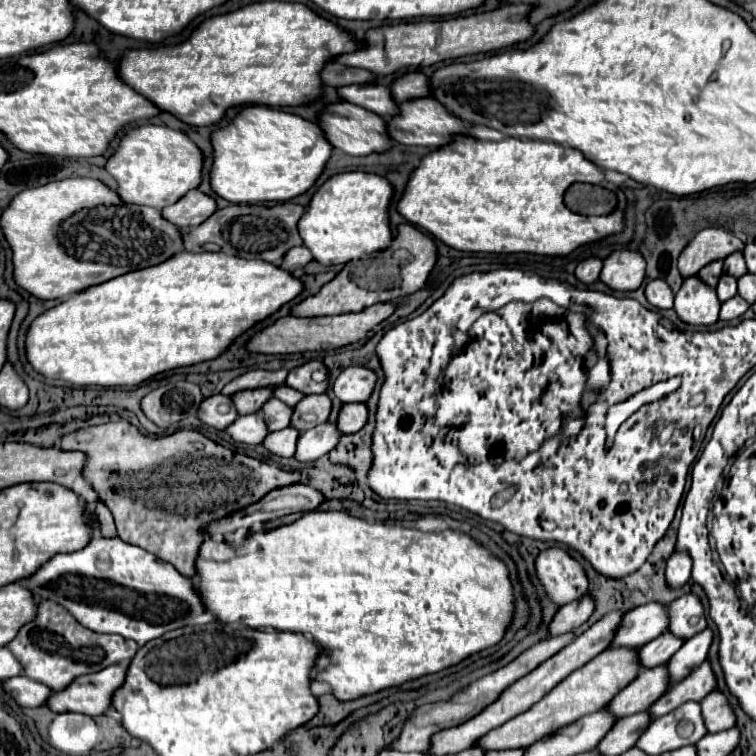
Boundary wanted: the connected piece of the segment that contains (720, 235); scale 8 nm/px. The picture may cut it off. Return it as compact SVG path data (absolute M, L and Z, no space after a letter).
M704 228L680 252L678 270L684 278L694 276L708 262L726 258L728 254L740 248L744 248L744 244L732 232L722 230L722 228Z

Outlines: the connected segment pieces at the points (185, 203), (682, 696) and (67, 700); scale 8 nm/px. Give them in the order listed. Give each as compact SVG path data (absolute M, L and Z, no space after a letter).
M200 190L186 192L178 202L162 210L162 218L174 222L178 228L190 228L204 222L216 210L214 198L202 194Z
M704 662L682 682L674 684L670 690L666 690L666 694L662 694L662 698L658 698L658 702L654 702L654 706L648 708L648 714L654 720L654 718L664 716L670 710L682 706L684 702L690 702L690 700L700 702L714 688L716 688L716 678L710 670L710 664Z
M126 662L108 666L106 670L94 674L82 674L66 690L50 692L46 706L52 712L80 712L88 716L98 716L110 708L112 692L122 686L126 674Z

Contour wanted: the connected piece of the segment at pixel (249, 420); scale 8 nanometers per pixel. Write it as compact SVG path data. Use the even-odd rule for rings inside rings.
M260 412L238 416L224 432L228 436L232 436L232 440L244 442L244 444L260 444L264 440L264 436L268 434L264 418Z

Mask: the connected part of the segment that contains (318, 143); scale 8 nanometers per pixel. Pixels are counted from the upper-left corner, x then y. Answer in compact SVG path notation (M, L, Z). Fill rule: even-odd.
M244 106L228 126L212 132L210 144L210 186L218 196L234 204L286 202L304 194L332 154L332 146L314 122L268 106Z

